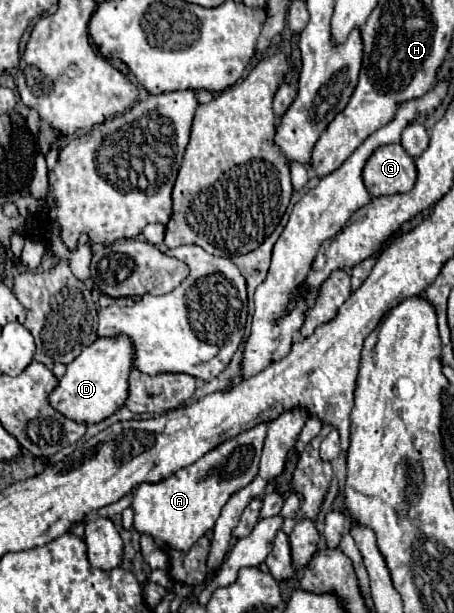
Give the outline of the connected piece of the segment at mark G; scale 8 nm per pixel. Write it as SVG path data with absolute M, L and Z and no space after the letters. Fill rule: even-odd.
M400 144L382 146L364 166L364 184L372 196L408 192L416 184L416 164Z

